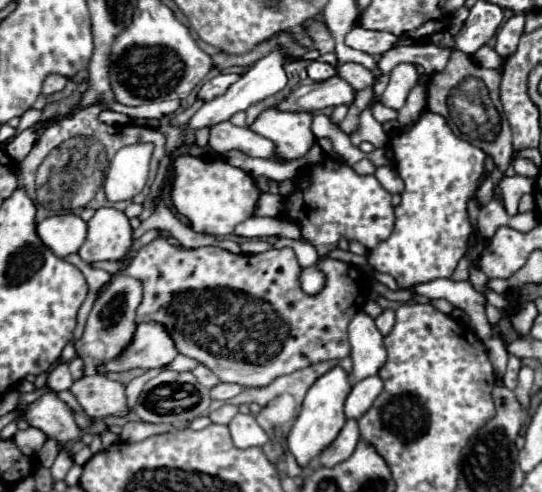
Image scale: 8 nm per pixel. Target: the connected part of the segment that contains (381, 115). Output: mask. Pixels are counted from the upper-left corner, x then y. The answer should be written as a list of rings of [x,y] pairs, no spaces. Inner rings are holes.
[[[376,103],[372,113],[374,113],[374,119],[376,119],[378,123],[386,123],[386,121],[398,119],[398,111],[396,111],[396,109],[390,109],[390,107],[384,107],[382,103]]]

